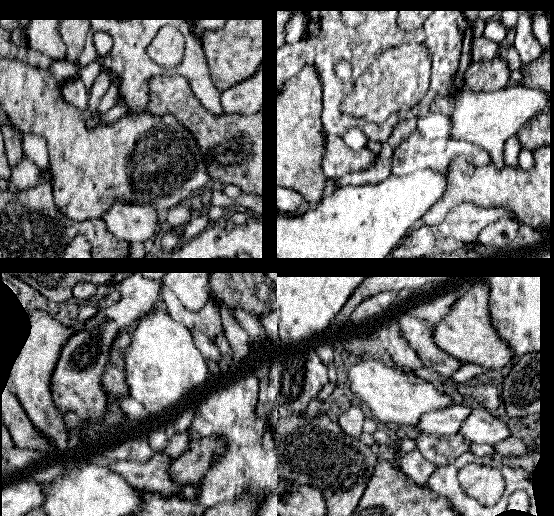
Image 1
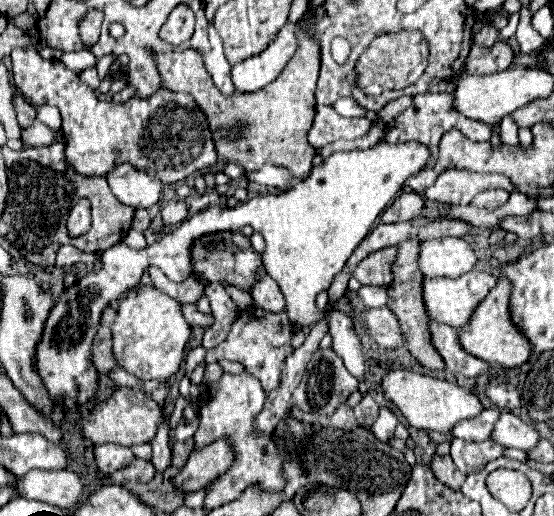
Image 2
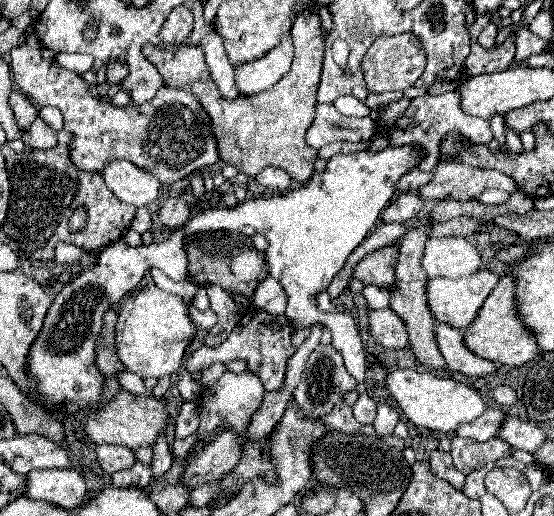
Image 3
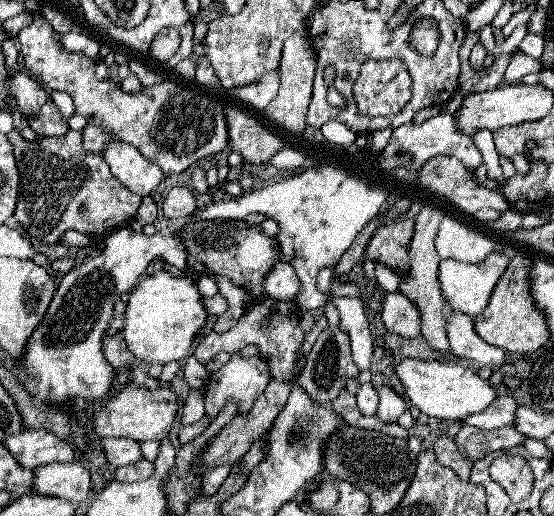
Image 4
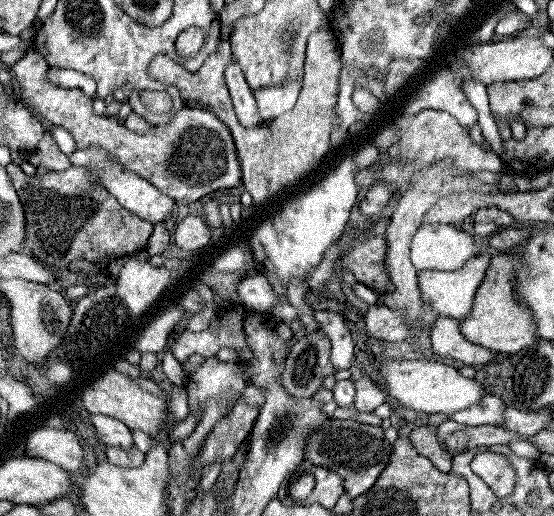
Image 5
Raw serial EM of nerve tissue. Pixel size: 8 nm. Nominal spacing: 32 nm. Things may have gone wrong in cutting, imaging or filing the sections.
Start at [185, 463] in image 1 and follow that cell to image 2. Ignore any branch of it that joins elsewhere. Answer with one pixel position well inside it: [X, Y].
[207, 464]

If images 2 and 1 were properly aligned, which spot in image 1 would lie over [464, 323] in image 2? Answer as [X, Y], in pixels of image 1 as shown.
[445, 321]

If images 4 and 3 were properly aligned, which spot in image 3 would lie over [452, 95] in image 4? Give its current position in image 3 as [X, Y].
[463, 74]

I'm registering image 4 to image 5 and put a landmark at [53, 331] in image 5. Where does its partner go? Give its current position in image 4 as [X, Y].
[31, 311]

